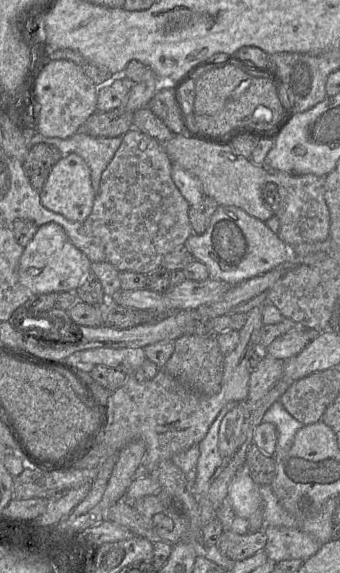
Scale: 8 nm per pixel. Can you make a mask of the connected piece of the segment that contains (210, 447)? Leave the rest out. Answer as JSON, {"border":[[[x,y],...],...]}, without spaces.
{"border":[[[234,403],[226,405],[214,422],[211,424],[206,436],[197,445],[199,459],[197,462],[197,473],[192,493],[197,497],[205,497],[212,477],[223,464],[223,458],[219,452],[219,428],[224,415],[234,406]]]}

